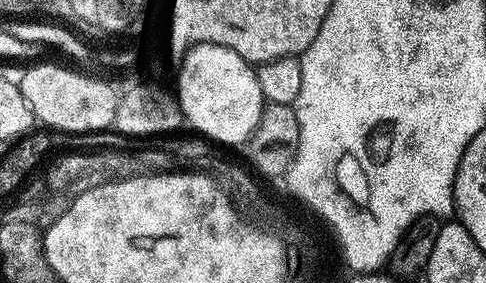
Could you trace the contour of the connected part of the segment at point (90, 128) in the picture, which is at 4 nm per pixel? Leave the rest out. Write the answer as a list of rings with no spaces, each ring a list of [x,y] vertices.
[[[54,67],[30,71],[20,92],[30,105],[33,120],[53,131],[95,133],[108,129],[108,120],[112,118],[112,106],[105,87]]]

